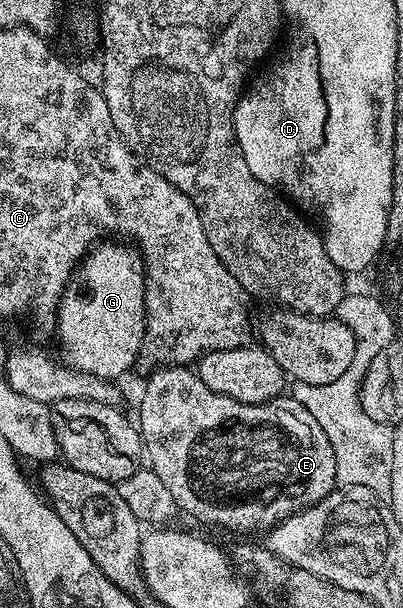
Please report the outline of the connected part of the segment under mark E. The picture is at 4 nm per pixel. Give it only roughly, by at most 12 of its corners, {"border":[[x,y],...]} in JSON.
{"border":[[189,367],[141,395],[143,455],[182,512],[268,532],[338,486],[292,397]]}

